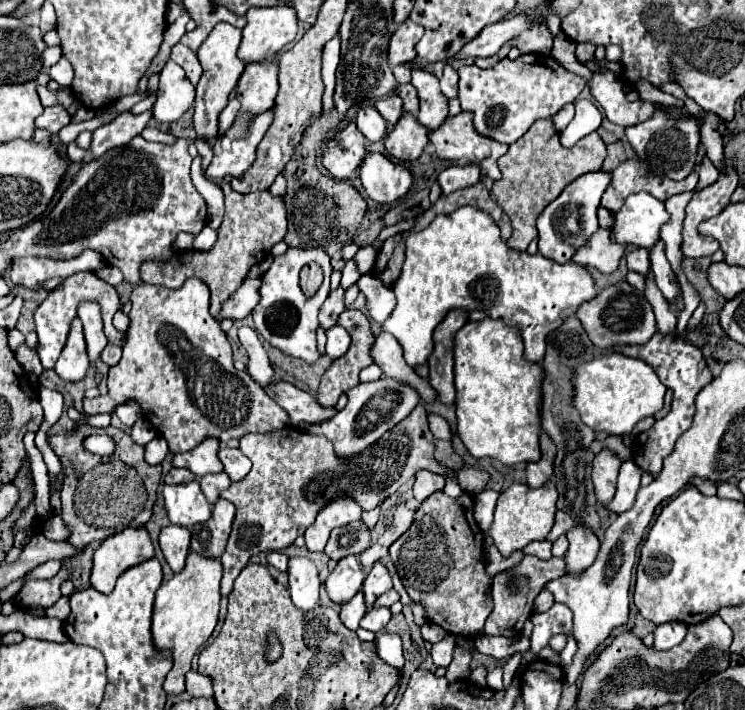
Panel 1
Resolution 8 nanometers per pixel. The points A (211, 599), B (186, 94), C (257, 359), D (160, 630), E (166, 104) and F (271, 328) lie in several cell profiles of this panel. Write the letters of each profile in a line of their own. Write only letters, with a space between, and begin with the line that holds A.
A D
B E
C
F

